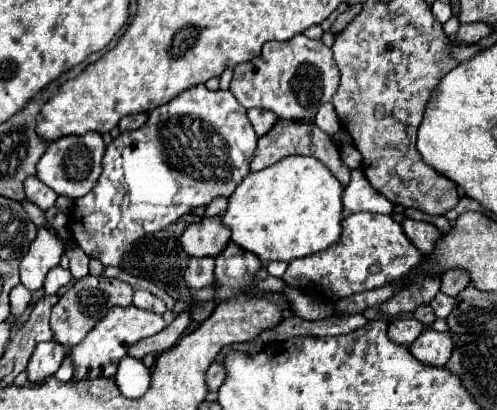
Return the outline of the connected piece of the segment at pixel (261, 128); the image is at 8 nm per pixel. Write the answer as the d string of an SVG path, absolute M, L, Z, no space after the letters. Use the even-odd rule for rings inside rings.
M252 107L252 109L248 109L248 119L250 119L250 123L252 123L252 127L254 127L256 135L258 135L258 137L262 137L268 129L272 129L272 125L276 123L276 119L278 119L278 117L276 117L274 113L266 111L266 109Z

